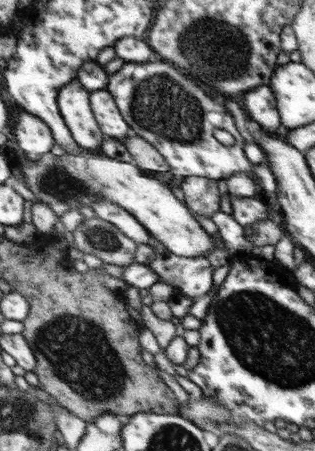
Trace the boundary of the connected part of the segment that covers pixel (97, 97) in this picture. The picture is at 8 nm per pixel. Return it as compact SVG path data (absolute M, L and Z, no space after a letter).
M107 89L98 90L90 94L93 103L93 111L97 116L97 123L106 137L125 140L132 133L132 127L126 121L117 102Z

